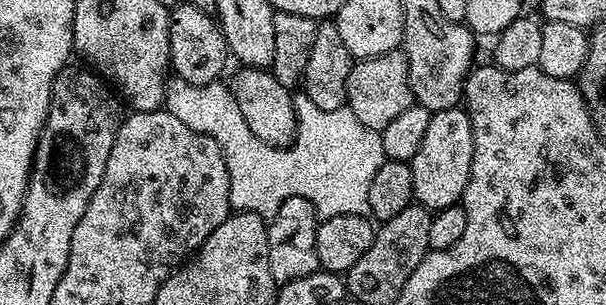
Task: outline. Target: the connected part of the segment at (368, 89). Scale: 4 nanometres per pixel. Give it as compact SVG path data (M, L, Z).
M402 49L391 50L372 58L360 58L352 65L347 81L345 106L353 112L353 116L357 116L357 120L361 120L361 124L365 124L365 128L381 132L385 124L389 124L389 120L401 116L401 112L412 105L409 64Z

